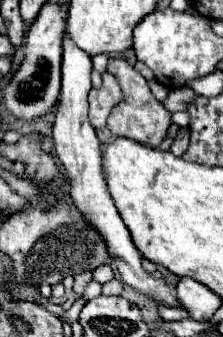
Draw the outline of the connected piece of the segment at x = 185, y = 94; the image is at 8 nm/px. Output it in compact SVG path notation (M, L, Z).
M180 87L180 91L170 91L170 95L162 101L164 107L168 107L172 113L176 111L186 111L188 105L196 99L198 95L190 87Z

